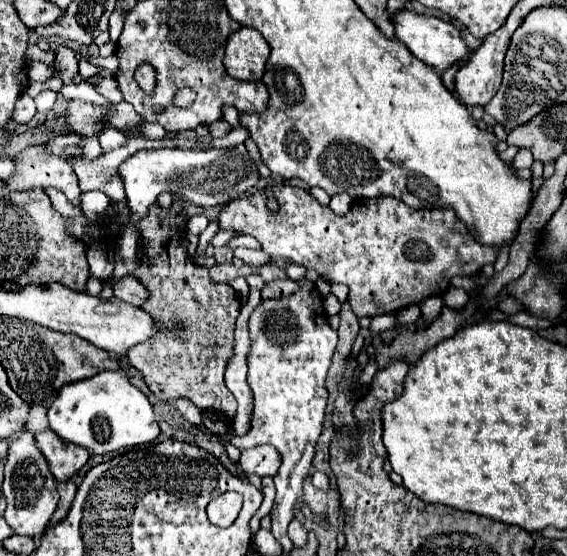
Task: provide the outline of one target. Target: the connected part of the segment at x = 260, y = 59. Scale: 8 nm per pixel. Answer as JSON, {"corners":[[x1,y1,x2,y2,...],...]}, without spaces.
{"corners":[[248,27,238,29,238,33,232,33,224,65,228,73,242,81,260,81,266,73,266,61,270,55,270,47,264,41,264,37]]}

